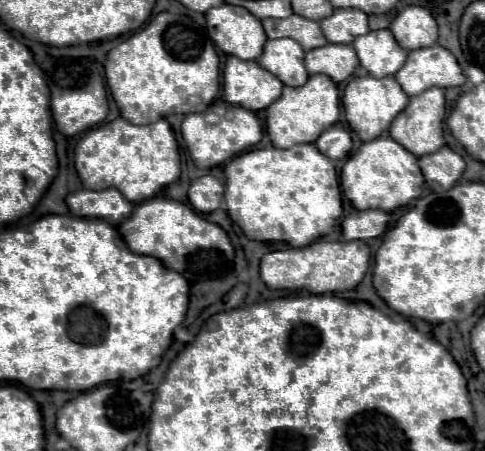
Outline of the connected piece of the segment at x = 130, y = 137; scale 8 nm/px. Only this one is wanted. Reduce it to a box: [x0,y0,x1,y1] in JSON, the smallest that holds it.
[75,118,181,202]

